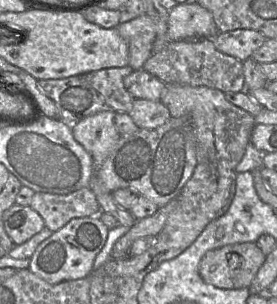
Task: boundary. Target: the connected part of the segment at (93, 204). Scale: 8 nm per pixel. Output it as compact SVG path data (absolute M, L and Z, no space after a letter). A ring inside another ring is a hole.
M89 187L64 195L35 192L29 206L43 218L45 227L53 232L71 219L96 217L101 210Z

